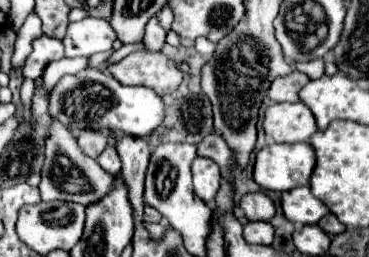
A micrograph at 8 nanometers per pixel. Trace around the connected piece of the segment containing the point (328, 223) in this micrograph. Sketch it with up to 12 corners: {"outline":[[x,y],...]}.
{"outline":[[334,214],[324,216],[318,226],[326,234],[340,234],[346,230]]}

